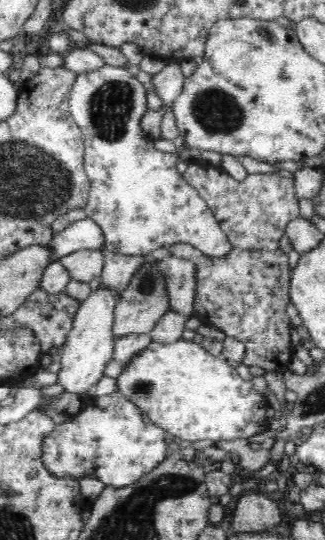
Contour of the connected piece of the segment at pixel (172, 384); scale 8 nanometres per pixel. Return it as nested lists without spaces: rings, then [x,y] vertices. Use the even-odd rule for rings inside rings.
[[[151,338],[143,348],[127,357],[121,370],[112,378],[116,382],[116,391],[138,404],[147,417],[162,426],[171,437],[178,436],[191,442],[211,439],[221,443],[234,438],[248,439],[268,426],[263,419],[264,410],[268,407],[264,396],[258,395],[251,388],[252,383],[244,381],[224,358],[210,354],[201,344],[192,340],[180,338],[173,342],[160,342]]]

